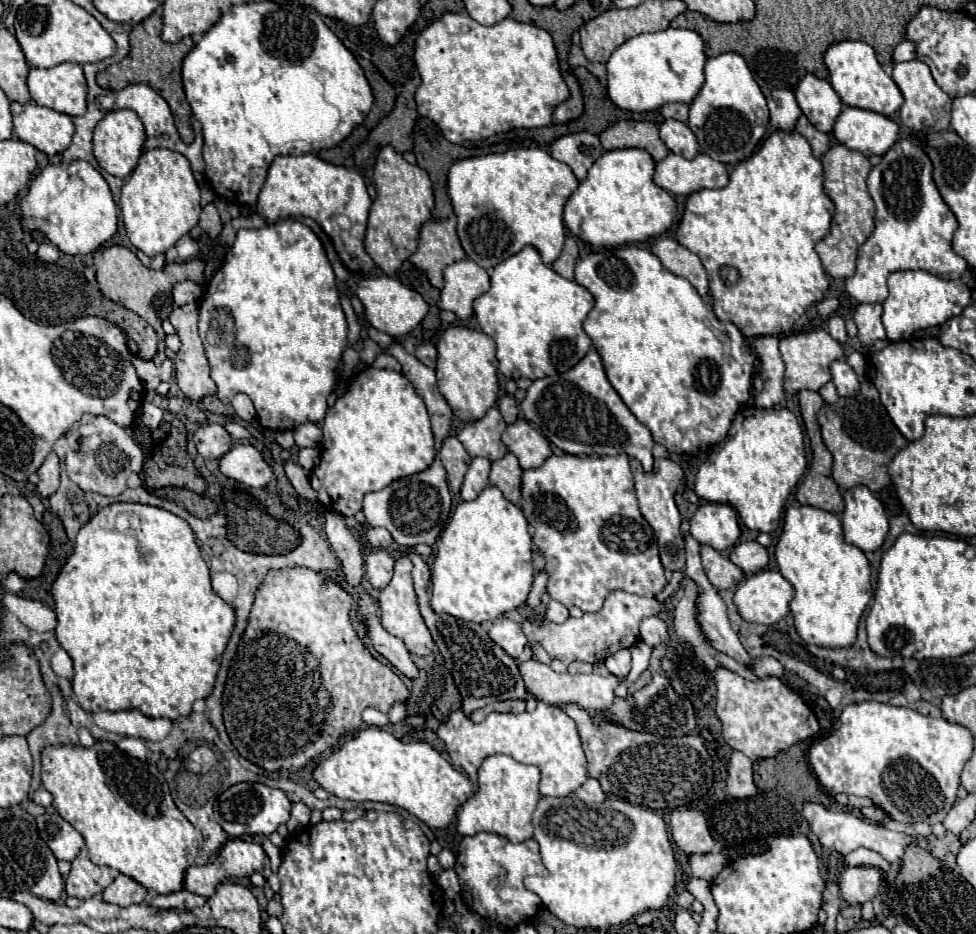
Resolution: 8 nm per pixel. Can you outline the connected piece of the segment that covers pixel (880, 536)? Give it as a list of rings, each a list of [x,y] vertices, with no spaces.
[[[855,486],[843,492],[845,510],[841,514],[843,536],[847,544],[863,552],[877,550],[889,530],[883,504],[869,492],[867,486]]]

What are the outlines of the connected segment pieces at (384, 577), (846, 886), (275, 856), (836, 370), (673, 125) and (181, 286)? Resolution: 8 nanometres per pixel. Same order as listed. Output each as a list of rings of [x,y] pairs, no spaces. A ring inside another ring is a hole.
[[[373,550],[365,558],[365,574],[373,588],[385,588],[393,576],[395,558],[387,550]]]
[[[847,866],[837,882],[839,894],[849,904],[863,904],[867,900],[873,900],[881,884],[881,874],[875,868],[865,866]]]
[[[266,838],[266,840],[263,842],[262,846],[270,859],[271,870],[278,871],[278,868],[282,862],[282,850],[273,845],[268,838]]]
[[[845,360],[831,362],[829,370],[831,370],[831,382],[835,384],[839,396],[853,396],[859,390],[859,380]]]
[[[665,120],[659,126],[659,136],[673,154],[679,154],[683,158],[695,158],[699,150],[695,134],[689,130],[687,124],[679,120]]]
[[[185,280],[185,282],[177,282],[175,286],[173,286],[173,302],[177,304],[177,306],[183,306],[183,304],[187,304],[187,302],[195,302],[197,298],[199,298],[199,294],[201,294],[201,286],[199,284],[195,284],[195,282],[191,282],[191,280]]]

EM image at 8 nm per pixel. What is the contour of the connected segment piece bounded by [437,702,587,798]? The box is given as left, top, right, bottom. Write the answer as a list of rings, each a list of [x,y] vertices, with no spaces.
[[[537,702],[533,712],[501,714],[491,712],[483,722],[475,724],[463,710],[453,710],[437,728],[437,736],[445,742],[451,764],[475,780],[483,758],[491,754],[513,756],[521,764],[533,764],[541,770],[541,796],[569,796],[587,780],[587,760],[579,742],[575,722],[561,706]]]

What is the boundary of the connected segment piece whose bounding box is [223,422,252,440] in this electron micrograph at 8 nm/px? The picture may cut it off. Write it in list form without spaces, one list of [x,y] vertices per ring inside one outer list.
[[[229,422],[229,424],[225,424],[223,426],[227,432],[231,435],[231,437],[235,440],[237,439],[250,439],[252,436],[243,426],[239,426],[239,424],[235,424],[235,422]]]

